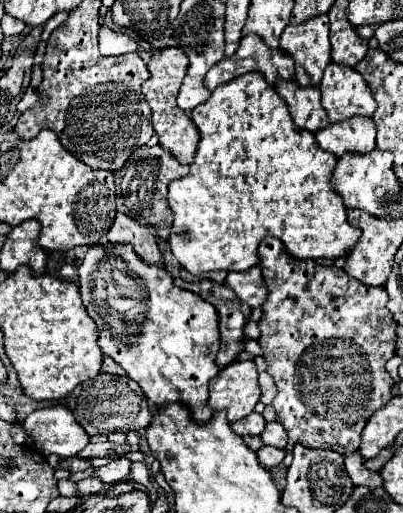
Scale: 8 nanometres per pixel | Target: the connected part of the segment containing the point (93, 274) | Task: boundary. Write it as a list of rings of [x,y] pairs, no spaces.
[[[101,241],[85,253],[79,271],[81,299],[87,307],[91,319],[99,327],[99,347],[105,355],[115,359],[115,363],[143,389],[145,397],[155,405],[165,405],[173,401],[185,403],[193,411],[197,423],[207,423],[213,417],[213,409],[207,407],[209,401],[209,381],[219,373],[215,355],[219,351],[219,325],[217,311],[201,299],[199,295],[179,289],[173,283],[171,273],[165,265],[145,263],[131,245]]]

